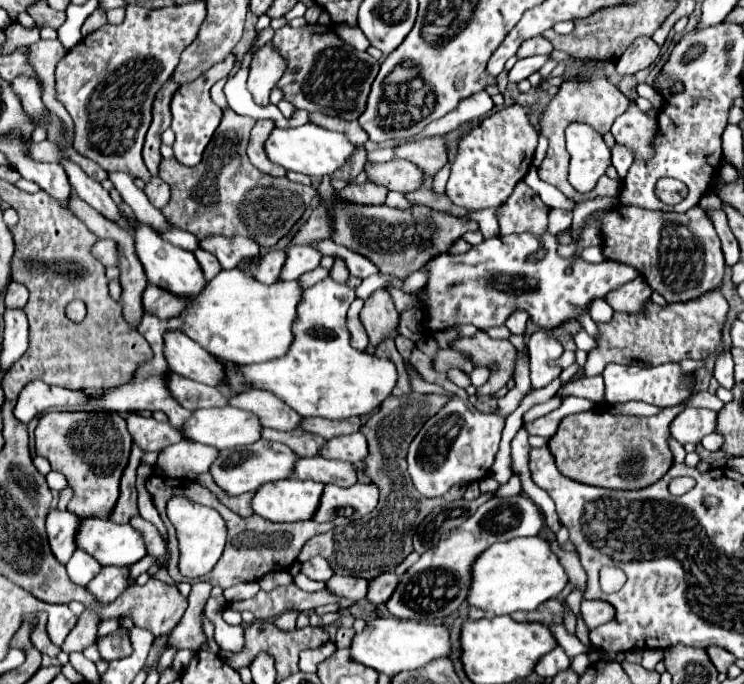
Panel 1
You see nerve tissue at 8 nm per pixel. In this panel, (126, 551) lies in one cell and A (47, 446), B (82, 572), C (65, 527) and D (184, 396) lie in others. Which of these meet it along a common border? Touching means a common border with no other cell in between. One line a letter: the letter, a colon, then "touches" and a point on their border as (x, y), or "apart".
A: touches (97, 517)
B: touches (91, 554)
C: touches (78, 532)
D: apart

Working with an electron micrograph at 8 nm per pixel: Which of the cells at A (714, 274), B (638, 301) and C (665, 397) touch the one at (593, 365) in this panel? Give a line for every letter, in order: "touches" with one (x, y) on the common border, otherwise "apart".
A: touches (694, 299)
B: touches (634, 312)
C: touches (638, 363)

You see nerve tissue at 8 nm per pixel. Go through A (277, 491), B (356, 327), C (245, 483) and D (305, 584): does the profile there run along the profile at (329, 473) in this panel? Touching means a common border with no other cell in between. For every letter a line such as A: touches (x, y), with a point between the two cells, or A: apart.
A: touches (308, 479)
B: apart
C: touches (294, 466)
D: apart

